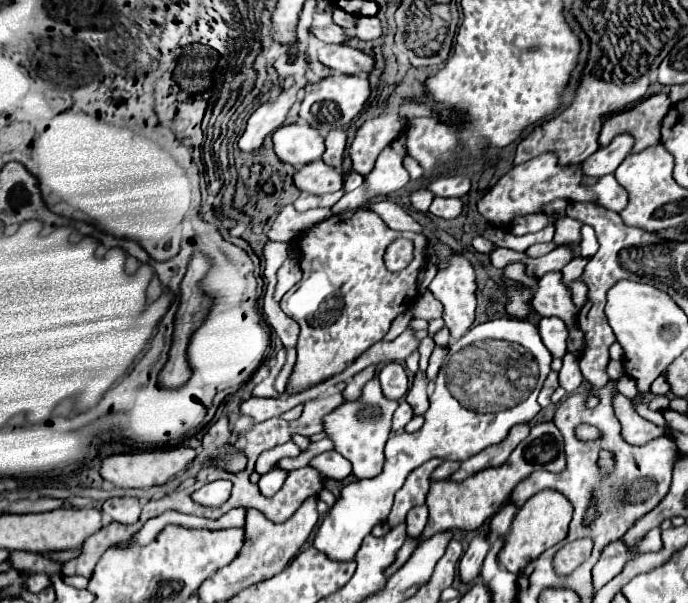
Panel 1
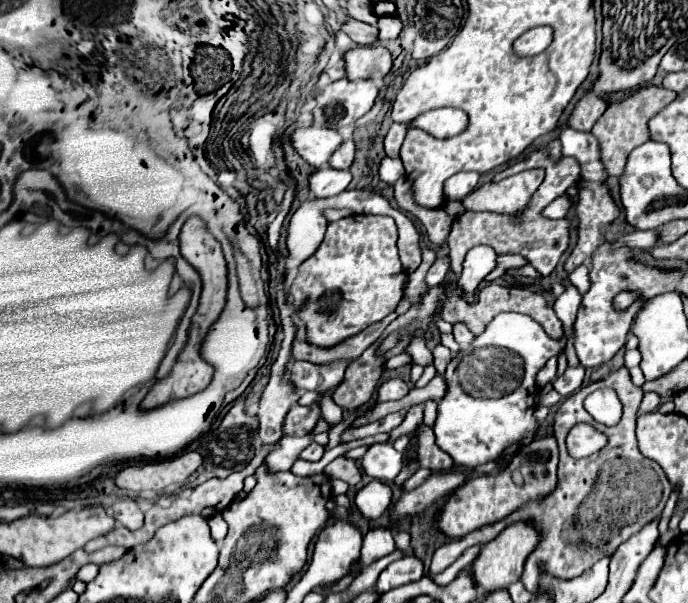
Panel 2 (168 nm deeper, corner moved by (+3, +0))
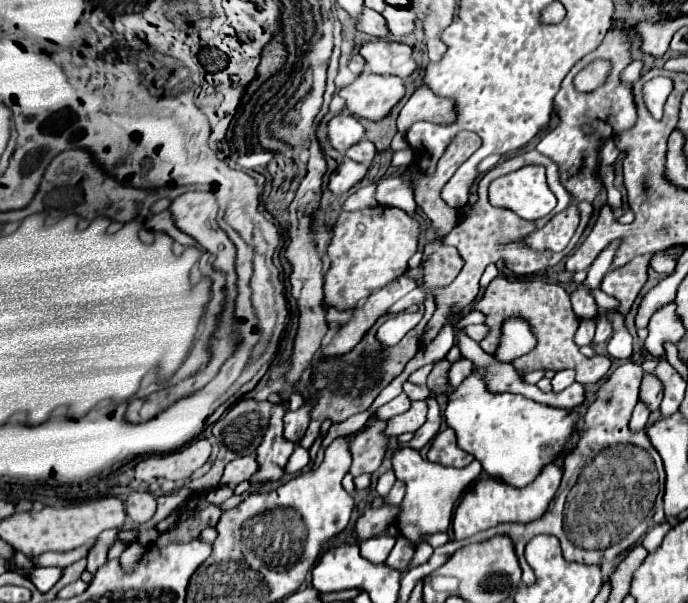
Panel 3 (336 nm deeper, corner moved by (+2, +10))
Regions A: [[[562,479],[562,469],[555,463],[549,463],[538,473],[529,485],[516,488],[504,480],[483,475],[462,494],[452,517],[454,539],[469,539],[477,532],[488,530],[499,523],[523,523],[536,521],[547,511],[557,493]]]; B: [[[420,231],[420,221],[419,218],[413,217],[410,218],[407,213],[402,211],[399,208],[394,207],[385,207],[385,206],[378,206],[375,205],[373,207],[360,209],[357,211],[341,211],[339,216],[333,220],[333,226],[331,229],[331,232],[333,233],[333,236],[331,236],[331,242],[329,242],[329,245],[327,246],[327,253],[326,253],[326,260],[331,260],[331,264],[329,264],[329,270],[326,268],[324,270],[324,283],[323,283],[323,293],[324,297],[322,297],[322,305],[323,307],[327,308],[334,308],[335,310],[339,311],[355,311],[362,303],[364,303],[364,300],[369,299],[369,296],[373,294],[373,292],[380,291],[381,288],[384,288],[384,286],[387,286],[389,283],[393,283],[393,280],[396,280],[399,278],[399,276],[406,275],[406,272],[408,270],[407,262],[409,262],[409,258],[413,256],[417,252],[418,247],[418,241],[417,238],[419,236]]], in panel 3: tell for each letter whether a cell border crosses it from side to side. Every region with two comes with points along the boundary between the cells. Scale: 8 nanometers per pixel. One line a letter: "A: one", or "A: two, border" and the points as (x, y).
A: one
B: one

